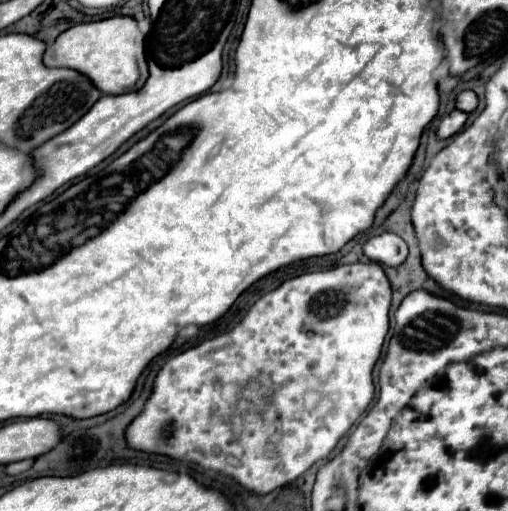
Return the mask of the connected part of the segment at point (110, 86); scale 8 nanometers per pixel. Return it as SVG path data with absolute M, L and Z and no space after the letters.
M110 17L102 21L90 21L70 27L60 33L44 53L46 67L68 67L86 75L96 89L104 95L122 95L138 91L148 79L148 67L144 59L144 33L132 17Z

